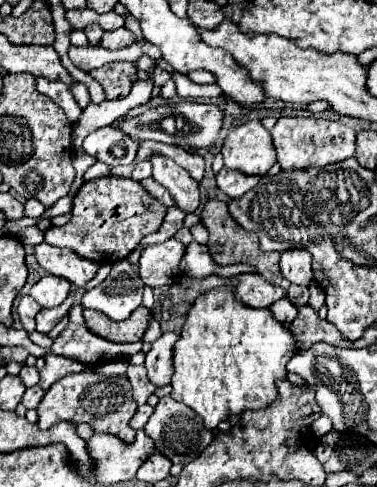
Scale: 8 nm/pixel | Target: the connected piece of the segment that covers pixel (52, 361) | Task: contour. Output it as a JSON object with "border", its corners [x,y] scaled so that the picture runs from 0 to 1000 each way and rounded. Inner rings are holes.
{"border":[[[125,725],[117,733],[119,754],[103,762],[103,795],[114,803],[125,803],[135,795],[135,786],[146,786],[151,778],[162,778],[172,766],[210,766],[225,758],[220,745],[204,745],[194,737],[178,733],[156,733],[141,725]]]}

